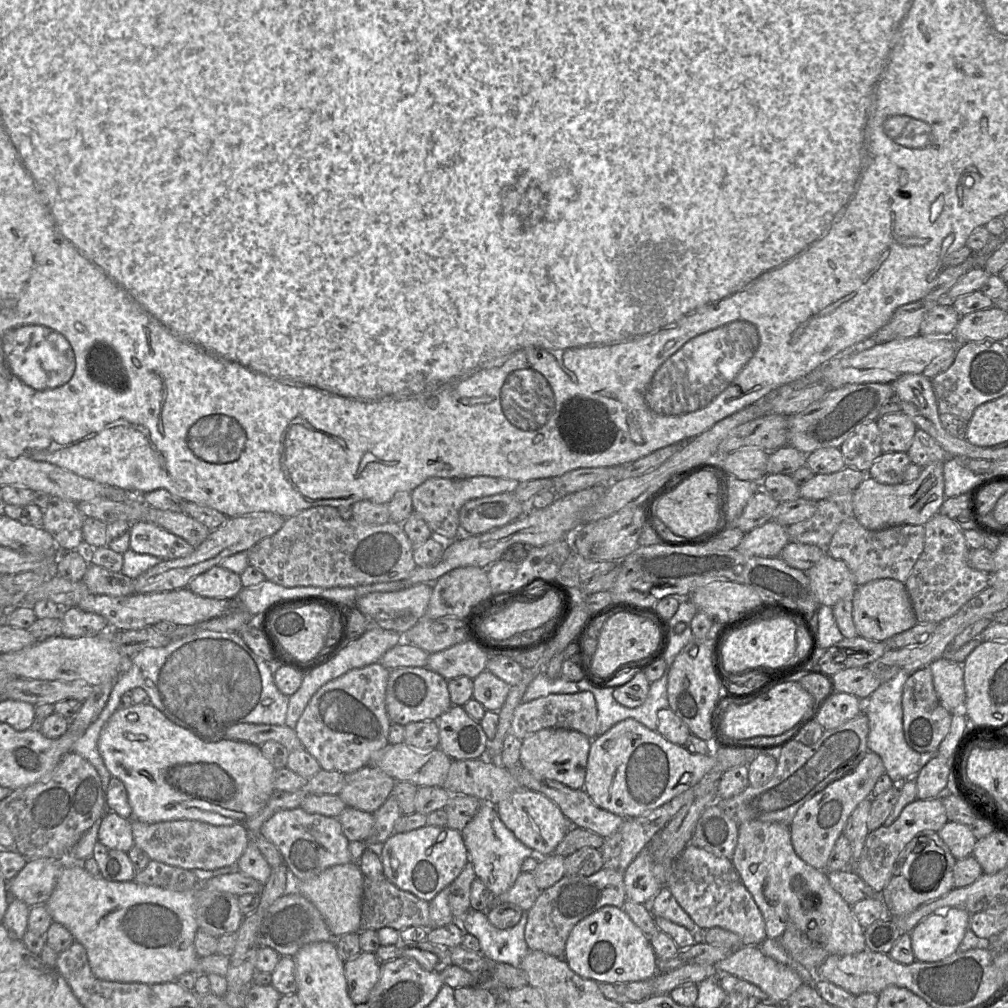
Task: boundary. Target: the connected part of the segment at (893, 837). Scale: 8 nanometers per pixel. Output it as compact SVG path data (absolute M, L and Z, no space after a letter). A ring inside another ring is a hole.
M941 797L916 799L907 804L897 819L890 825L870 831L866 837L860 858L855 862L855 872L876 892L882 892L888 884L895 862L906 845L921 831L939 832L948 822L946 809Z

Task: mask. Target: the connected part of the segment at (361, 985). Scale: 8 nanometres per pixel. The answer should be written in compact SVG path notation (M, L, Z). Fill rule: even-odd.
M362 951L344 963L348 994L355 1005L368 1002L379 979L381 965L375 953Z

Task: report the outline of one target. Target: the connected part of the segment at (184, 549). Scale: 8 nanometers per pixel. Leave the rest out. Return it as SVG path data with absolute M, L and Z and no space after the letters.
M140 520L131 523L129 549L167 561L188 556L195 547L154 523Z

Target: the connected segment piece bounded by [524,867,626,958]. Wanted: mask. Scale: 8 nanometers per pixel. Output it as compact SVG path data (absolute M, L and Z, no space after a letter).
M601 868L589 876L564 875L552 886L541 891L527 911L525 941L531 950L564 957L567 938L573 927L582 919L603 906L623 908L626 901L624 873L610 868Z

